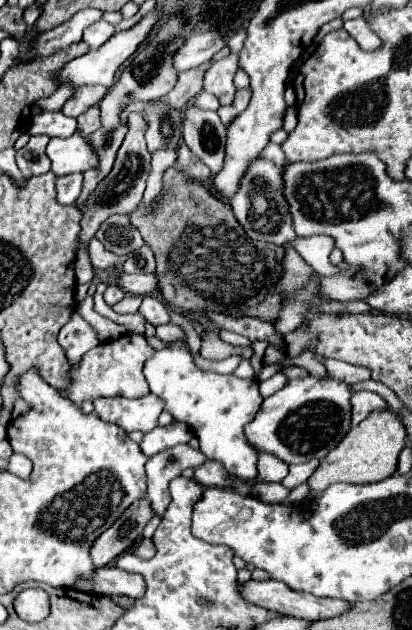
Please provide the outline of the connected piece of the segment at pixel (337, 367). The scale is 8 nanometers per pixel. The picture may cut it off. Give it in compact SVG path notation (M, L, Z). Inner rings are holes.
M317 356L317 358L324 365L329 375L339 380L345 380L348 384L371 379L371 373L367 368L354 366L339 360L324 358L321 356Z

